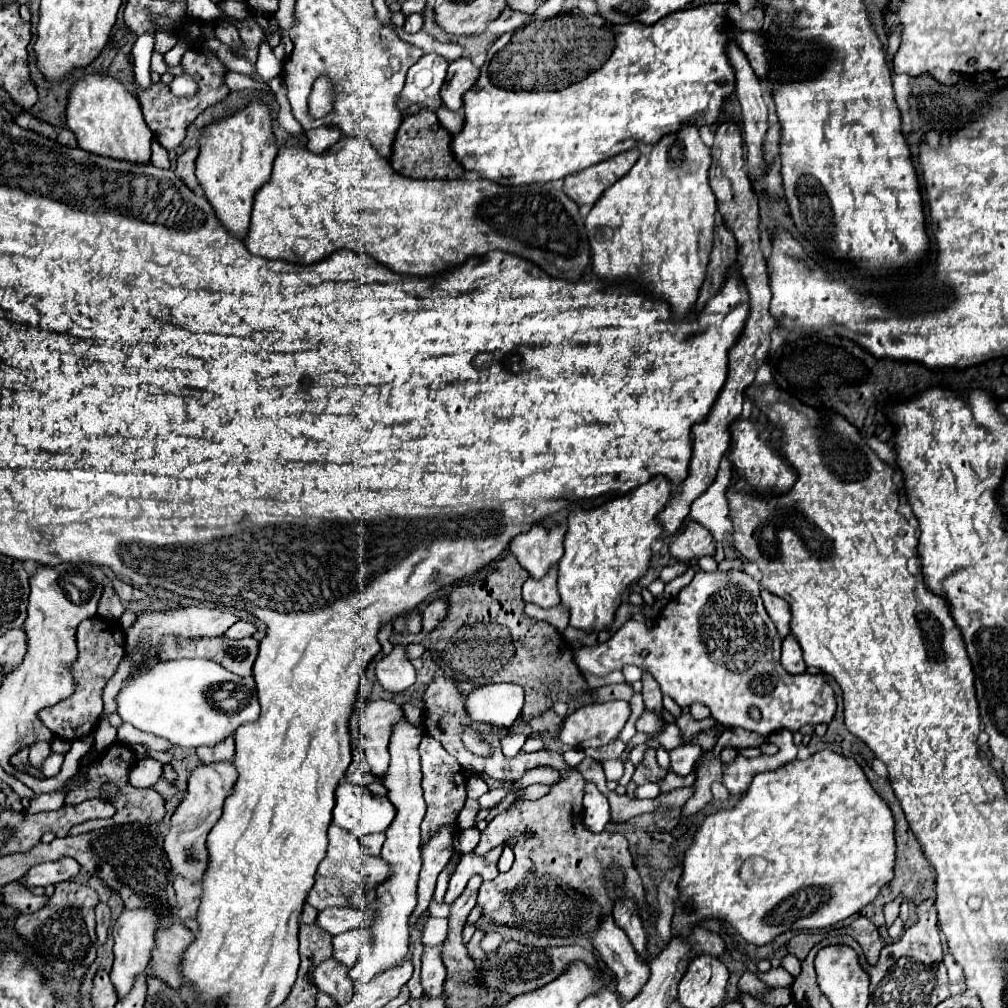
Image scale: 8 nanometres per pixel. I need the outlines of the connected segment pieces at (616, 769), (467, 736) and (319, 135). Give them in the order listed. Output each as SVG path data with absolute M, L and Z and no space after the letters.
M617 759L601 761L601 767L603 767L603 771L605 771L605 775L607 775L609 781L611 781L611 779L621 779L621 775L623 775L623 765L621 765L621 761L617 761Z
M467 727L463 733L462 740L465 747L469 749L471 753L475 753L475 755L491 755L491 749L487 747L487 743L483 743L479 731Z
M319 127L319 129L313 129L313 131L307 131L305 133L307 135L307 149L311 151L311 153L323 153L323 151L327 151L331 145L335 145L339 139L341 139L341 133L339 133L339 129L335 129L335 127Z

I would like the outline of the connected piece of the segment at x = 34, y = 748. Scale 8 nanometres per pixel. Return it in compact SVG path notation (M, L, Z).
M47 741L29 745L29 761L31 761L31 765L33 765L35 769L39 769L41 763L43 763L43 759L45 759L49 753L51 753L51 749L49 749L49 743L47 743Z

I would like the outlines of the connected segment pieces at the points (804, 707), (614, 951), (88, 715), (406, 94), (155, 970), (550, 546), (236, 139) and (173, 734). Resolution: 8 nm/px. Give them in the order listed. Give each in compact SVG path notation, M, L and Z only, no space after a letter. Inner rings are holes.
M733 569L727 573L713 571L697 571L693 581L675 597L671 599L659 613L655 627L647 629L639 621L627 621L615 635L611 635L605 643L583 647L575 651L575 663L581 671L593 673L593 675L607 675L615 669L621 669L623 665L637 665L647 667L657 683L661 685L663 695L669 695L677 705L685 707L691 703L703 703L709 707L711 717L723 725L723 727L743 727L749 731L755 731L763 737L769 737L771 733L779 729L797 731L801 725L819 725L829 723L835 715L835 693L827 679L819 675L791 675L785 673L781 677L773 665L773 639L777 637L777 629L773 621L769 619L763 601L759 597L759 583L747 575L745 571ZM647 649L649 655L643 659L641 651ZM751 707L757 707L761 711L761 721L755 721L749 713Z
M607 915L599 923L599 929L591 935L593 947L599 951L603 963L613 971L617 985L615 991L621 995L623 1003L635 999L649 977L649 965L637 955L629 937L621 927L615 925L613 917Z
M91 617L81 621L77 629L77 661L73 663L73 679L75 679L75 691L71 697L59 701L53 707L45 707L39 711L41 723L55 735L67 741L77 739L77 733L91 733L101 711L103 711L103 701L101 693L105 683L111 679L115 673L115 665L125 655L125 633L119 625L119 621L113 619L103 619L103 617Z
M437 53L421 57L407 72L405 89L399 97L399 109L405 113L405 109L413 103L429 111L437 111L439 107L443 107L439 91L445 83L447 67L449 61Z
M169 923L165 929L155 933L155 945L151 949L147 969L171 989L177 989L185 983L183 977L179 977L177 963L183 949L191 945L191 939L195 939L193 933L181 923Z
M533 525L527 533L517 535L509 543L509 551L517 557L519 565L529 571L531 577L539 579L551 565L559 563L563 555L563 535L565 525L557 525L553 529Z
M251 103L243 111L203 131L195 175L219 223L239 239L247 237L255 193L271 179L271 167L277 157L277 147L271 139L275 137L271 131L269 107L261 103Z
M171 659L147 665L123 683L115 701L117 713L125 723L131 723L139 731L163 737L179 747L213 747L227 735L233 735L239 725L259 719L259 701L253 677L239 677L207 659Z

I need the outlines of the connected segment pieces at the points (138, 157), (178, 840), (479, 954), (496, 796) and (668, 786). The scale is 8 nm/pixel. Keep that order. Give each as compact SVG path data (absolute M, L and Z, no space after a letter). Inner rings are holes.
M83 75L75 83L67 105L67 127L77 137L77 147L129 163L151 163L153 133L143 121L139 101L117 79L107 75Z
M231 761L219 763L203 763L189 777L189 791L177 811L171 817L171 829L165 835L165 853L173 865L173 871L181 877L187 877L193 883L199 883L209 861L209 853L205 847L207 833L219 821L223 813L223 801L231 795L233 785L237 781L237 769Z
M478 928L476 929L475 933L473 934L471 940L469 941L468 944L466 944L469 956L475 961L482 961L483 959L485 959L485 957L487 956L485 951L483 951L481 949L481 947L479 946L479 941L481 941L481 939L484 936L485 929L484 928Z
M496 789L496 790L489 790L487 793L482 795L478 799L478 803L480 805L480 809L489 809L493 807L495 804L501 801L501 799L507 794L507 790L505 789Z
M667 773L667 777L659 783L659 787L661 787L661 793L669 793L669 791L673 791L677 787L691 787L693 781L695 781L693 773L687 775L687 777L679 777L675 773Z

